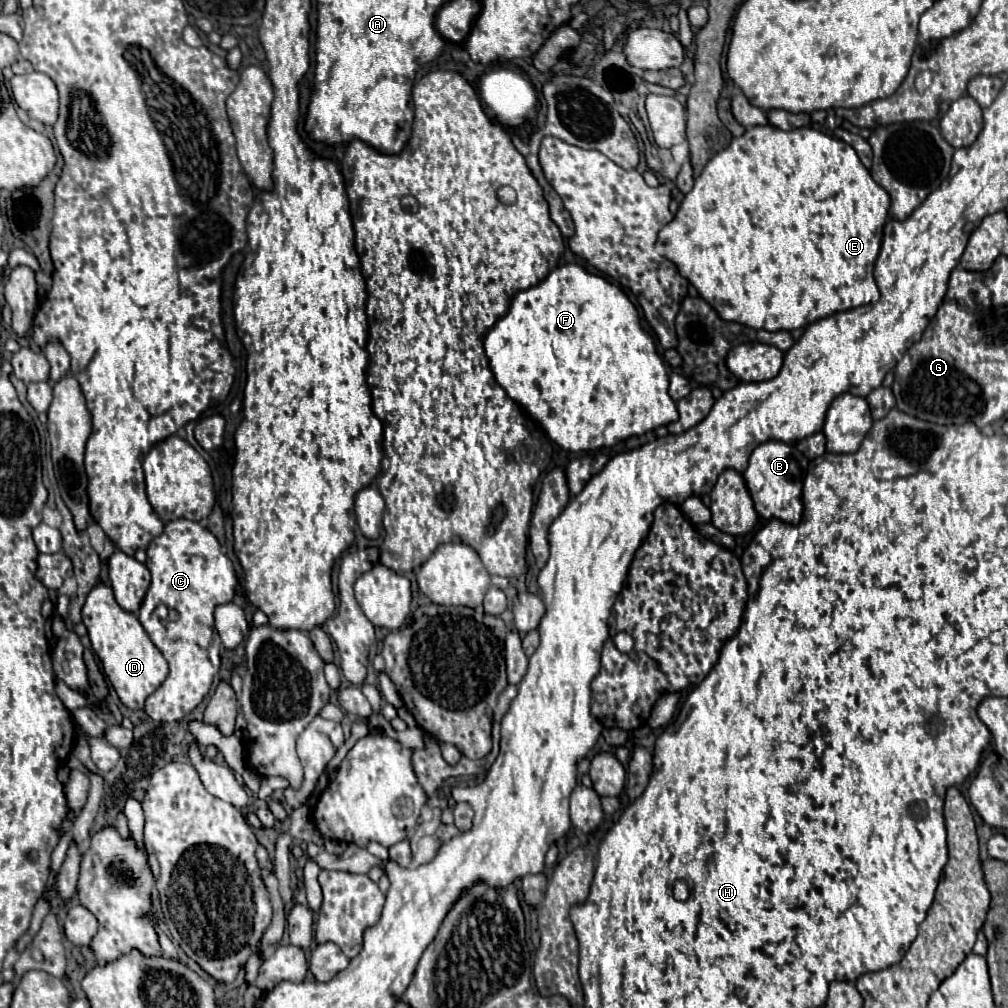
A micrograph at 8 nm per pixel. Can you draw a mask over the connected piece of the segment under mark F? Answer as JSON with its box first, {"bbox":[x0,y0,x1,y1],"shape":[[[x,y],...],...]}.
{"bbox":[484,264,678,452],"shape":[[[564,264],[564,266],[556,268],[554,272],[550,272],[550,276],[544,278],[538,286],[532,286],[528,290],[518,292],[514,302],[510,304],[508,314],[502,316],[490,328],[490,332],[486,334],[484,350],[486,350],[486,356],[490,360],[490,370],[492,370],[494,378],[496,378],[496,382],[506,390],[506,394],[514,402],[524,406],[530,412],[530,416],[536,418],[542,424],[542,428],[546,430],[550,440],[554,440],[562,450],[568,450],[568,452],[592,452],[592,450],[598,450],[598,448],[614,446],[620,440],[626,440],[630,436],[646,434],[646,432],[650,432],[650,430],[654,430],[658,426],[666,426],[666,424],[678,420],[676,404],[668,396],[668,372],[664,370],[664,360],[656,352],[656,344],[650,338],[650,334],[640,326],[640,318],[638,318],[638,312],[636,312],[634,304],[628,300],[628,296],[620,288],[616,288],[614,284],[608,284],[600,276],[594,276],[594,274],[586,272],[578,264]]]}

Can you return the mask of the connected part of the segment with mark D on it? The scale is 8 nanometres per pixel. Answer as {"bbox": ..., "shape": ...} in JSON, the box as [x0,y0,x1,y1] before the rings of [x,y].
{"bbox":[82,584,168,710],"shape":[[[98,584],[86,598],[82,608],[82,622],[88,628],[92,648],[98,654],[104,674],[114,686],[120,702],[130,710],[144,710],[146,698],[158,690],[158,686],[168,676],[168,662],[152,644],[136,614],[126,612],[116,604],[114,592],[108,584]]]}

